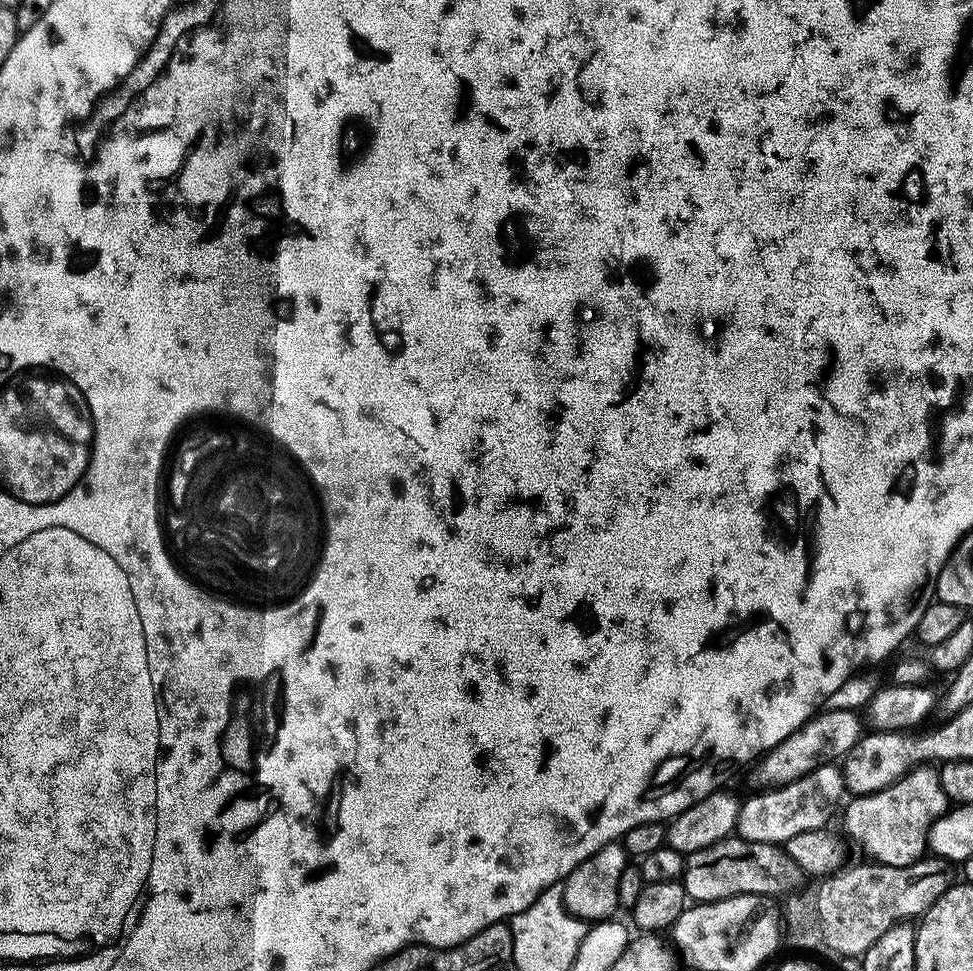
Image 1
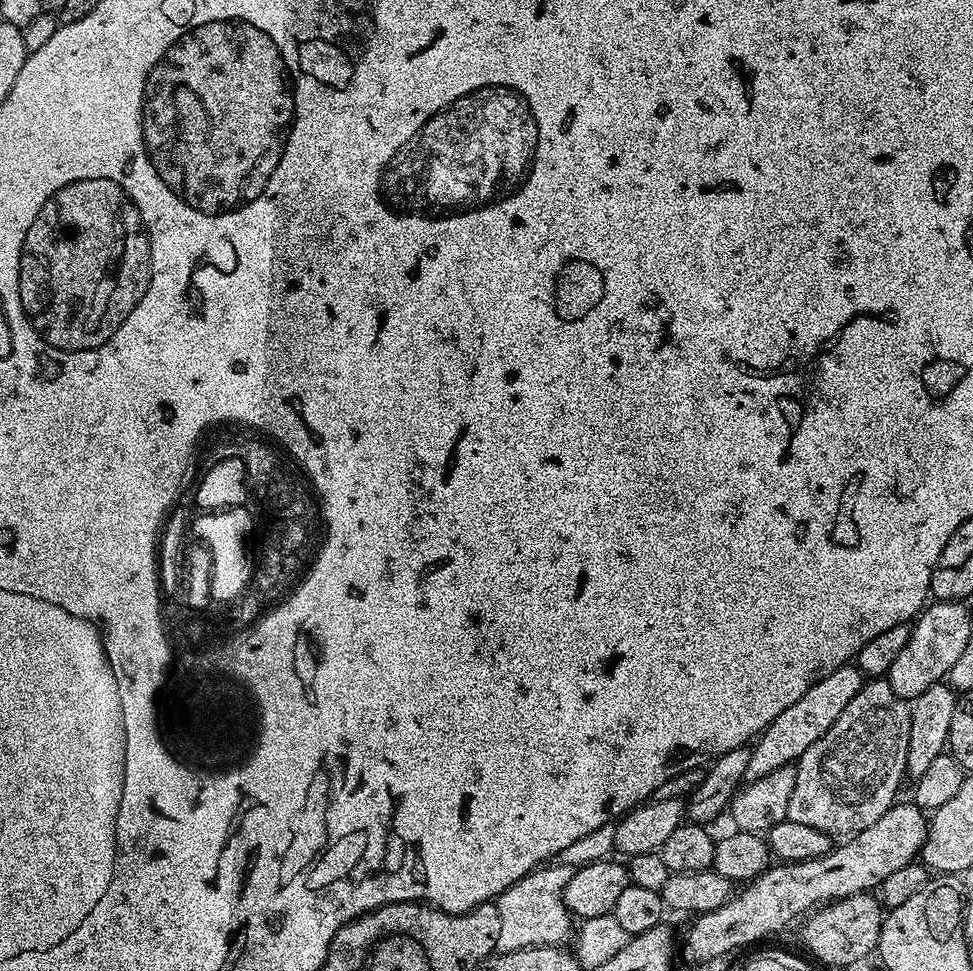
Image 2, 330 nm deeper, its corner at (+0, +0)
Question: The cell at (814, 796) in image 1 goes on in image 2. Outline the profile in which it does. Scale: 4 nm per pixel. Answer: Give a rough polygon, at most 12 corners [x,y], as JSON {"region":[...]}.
{"region":[[869,679],[796,761],[788,819],[874,826],[908,770],[909,701]]}

